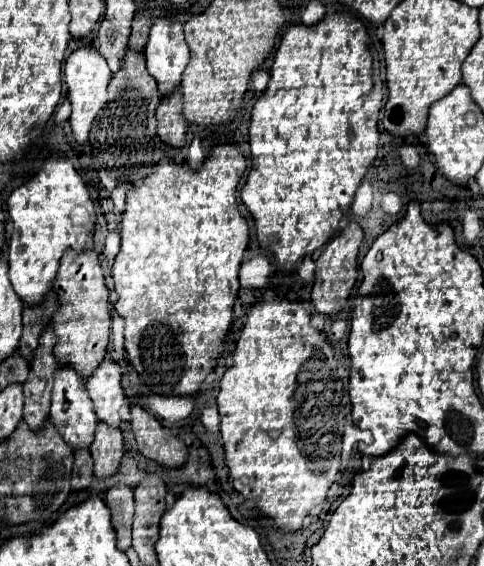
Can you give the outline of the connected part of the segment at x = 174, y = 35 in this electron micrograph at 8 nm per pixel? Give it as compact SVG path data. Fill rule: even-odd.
M169 18L157 20L149 34L145 58L149 74L157 80L159 96L171 96L179 88L181 74L189 62L183 26L179 22L171 22Z

